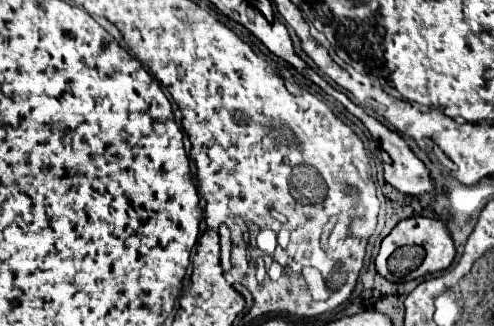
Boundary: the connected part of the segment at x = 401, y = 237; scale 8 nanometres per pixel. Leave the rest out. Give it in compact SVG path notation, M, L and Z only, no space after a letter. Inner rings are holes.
M423 216L405 218L405 220L401 220L401 222L399 222L399 224L397 224L397 226L383 238L383 242L381 242L381 250L379 250L377 260L375 260L379 274L385 276L385 278L391 280L391 282L395 282L395 276L391 276L389 270L387 270L387 258L389 258L399 246L405 246L405 244L417 244L417 246L423 246L425 252L427 252L427 256L425 256L421 268L417 268L417 274L411 274L409 280L419 278L419 276L425 276L425 274L441 272L441 270L449 268L449 264L451 264L453 258L455 258L455 244L453 244L453 238L451 238L449 228L445 226L445 222L441 222L441 220L437 220L437 218L423 218Z

